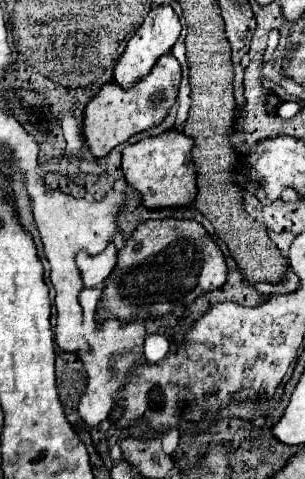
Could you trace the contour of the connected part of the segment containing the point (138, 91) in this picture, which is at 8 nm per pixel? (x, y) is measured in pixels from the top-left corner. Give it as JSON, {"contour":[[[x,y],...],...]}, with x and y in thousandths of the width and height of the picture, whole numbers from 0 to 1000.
{"contour":[[[567,113],[528,117],[521,134],[443,184],[403,188],[390,175],[344,175],[325,196],[279,221],[272,280],[298,322],[351,326],[384,301],[430,284],[515,263],[567,221],[593,171],[593,138]]]}

